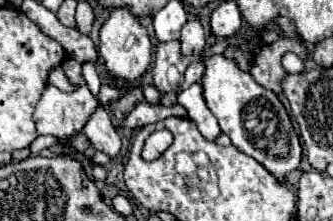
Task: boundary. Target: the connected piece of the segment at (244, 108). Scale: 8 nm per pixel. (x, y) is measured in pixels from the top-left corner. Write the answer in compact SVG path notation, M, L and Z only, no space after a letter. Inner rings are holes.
M223 53L211 55L203 59L203 63L205 71L199 83L203 87L205 103L217 117L221 131L231 137L231 143L239 151L257 159L277 179L285 179L285 175L295 171L301 163L301 145L279 97L255 83L255 79L243 71L235 59L225 57Z

